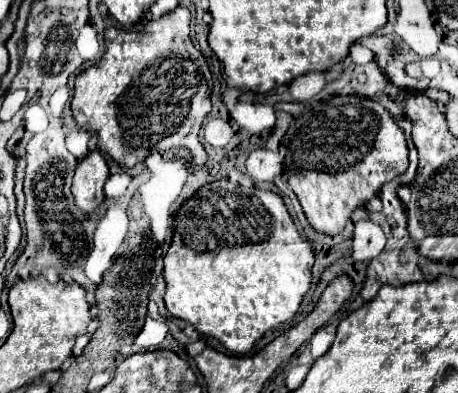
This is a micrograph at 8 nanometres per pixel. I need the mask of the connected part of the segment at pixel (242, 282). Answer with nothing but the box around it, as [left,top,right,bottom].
[164,179,314,353]

